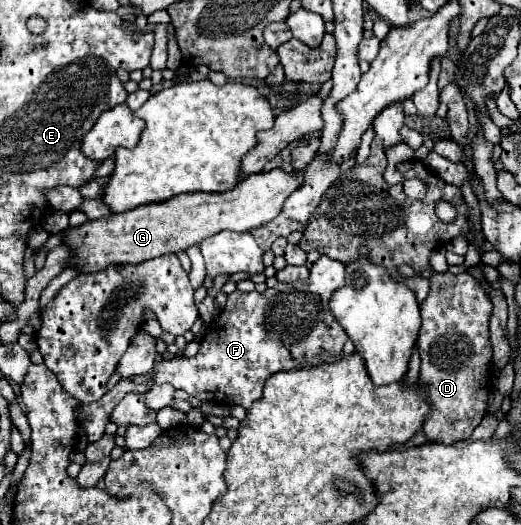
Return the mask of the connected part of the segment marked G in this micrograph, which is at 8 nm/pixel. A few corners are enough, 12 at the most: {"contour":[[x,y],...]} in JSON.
{"contour":[[305,171],[181,193],[67,227],[69,267],[97,273],[279,215]]}

